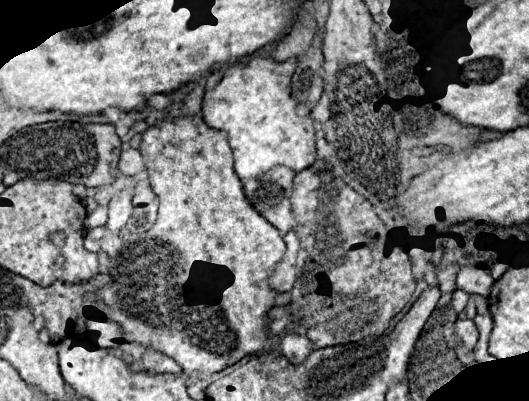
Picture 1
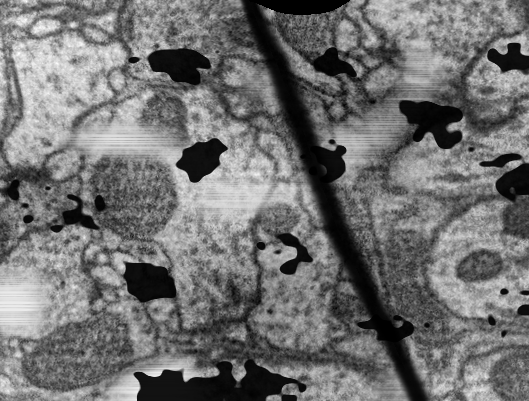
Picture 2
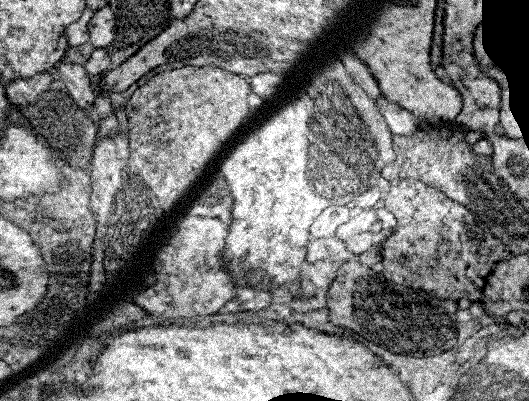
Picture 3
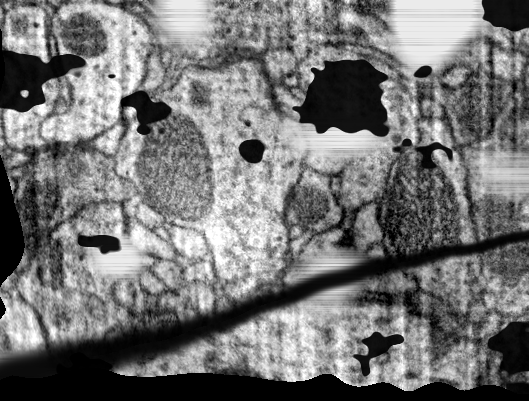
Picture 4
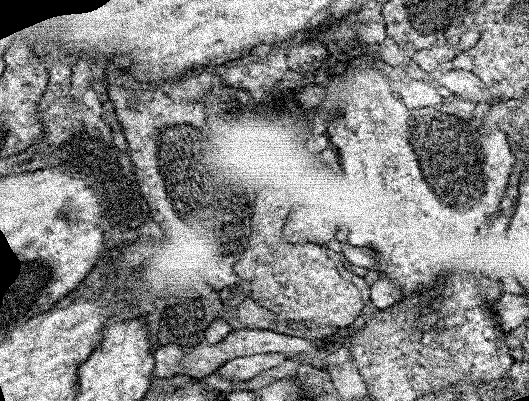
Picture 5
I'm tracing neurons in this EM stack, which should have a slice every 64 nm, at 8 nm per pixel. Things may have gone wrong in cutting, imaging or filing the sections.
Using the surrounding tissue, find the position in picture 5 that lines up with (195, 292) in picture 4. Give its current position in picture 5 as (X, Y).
(400, 53)

